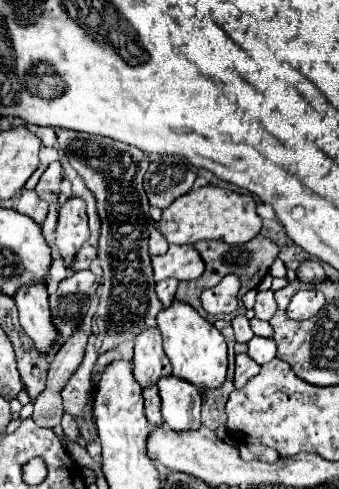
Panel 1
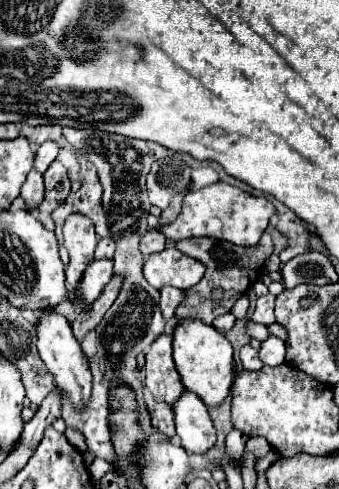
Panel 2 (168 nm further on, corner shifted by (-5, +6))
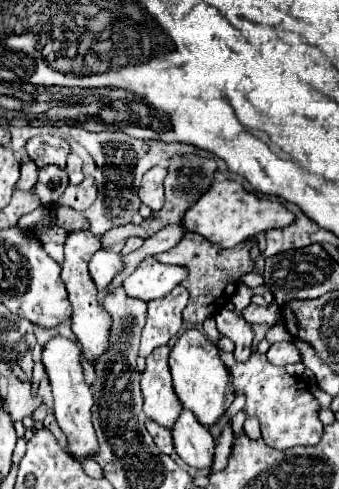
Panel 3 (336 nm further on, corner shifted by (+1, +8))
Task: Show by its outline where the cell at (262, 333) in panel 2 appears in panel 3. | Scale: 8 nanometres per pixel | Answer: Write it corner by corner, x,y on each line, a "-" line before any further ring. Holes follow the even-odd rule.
277,322
273,328
267,330
265,340
271,342
271,344
273,344
273,342
285,342
285,340
291,340
291,334
285,330
285,326
283,326
281,322

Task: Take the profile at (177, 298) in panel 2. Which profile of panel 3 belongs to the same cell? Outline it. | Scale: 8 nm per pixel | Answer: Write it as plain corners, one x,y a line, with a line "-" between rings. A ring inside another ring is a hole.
185,286
173,288
167,296
149,300
149,314
147,324
143,328
141,336
141,348
139,356
149,356
157,346
163,346
173,338
181,328
181,312
187,306
189,292
185,292

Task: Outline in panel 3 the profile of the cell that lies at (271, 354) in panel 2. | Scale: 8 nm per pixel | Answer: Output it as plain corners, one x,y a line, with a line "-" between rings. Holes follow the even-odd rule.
279,342
279,344
271,344
271,348
267,350
267,360
275,366
285,366
285,364
293,364
299,362
299,350
295,348
293,342

